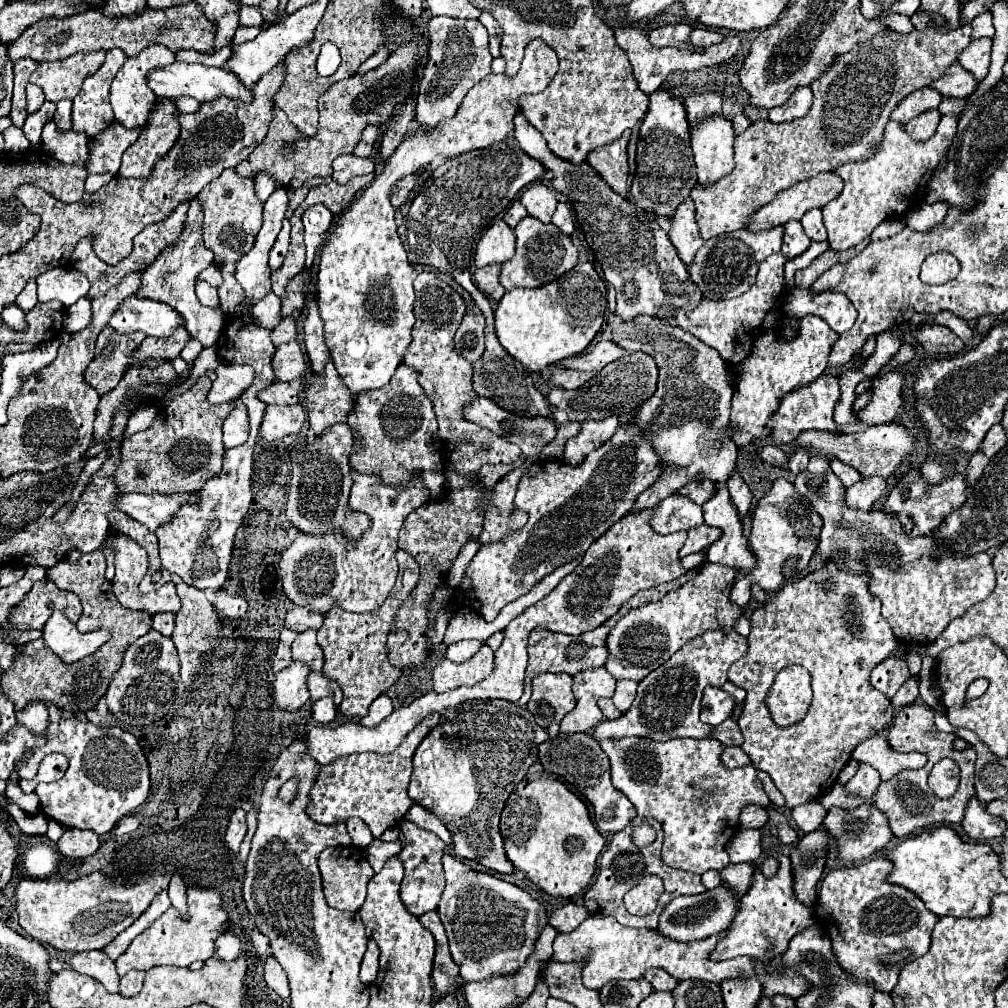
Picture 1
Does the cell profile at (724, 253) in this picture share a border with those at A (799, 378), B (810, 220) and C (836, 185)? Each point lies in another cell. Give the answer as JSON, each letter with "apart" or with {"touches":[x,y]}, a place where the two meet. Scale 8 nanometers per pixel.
{"A":{"touches":[749,288]},"B":"apart","C":{"touches":[763,229]}}

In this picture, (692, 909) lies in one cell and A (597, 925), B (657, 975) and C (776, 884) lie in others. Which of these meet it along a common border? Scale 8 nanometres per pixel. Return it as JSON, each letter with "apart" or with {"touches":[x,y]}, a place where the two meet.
{"A":{"touches":[688,941]},"B":"apart","C":{"touches":[736,913]}}

